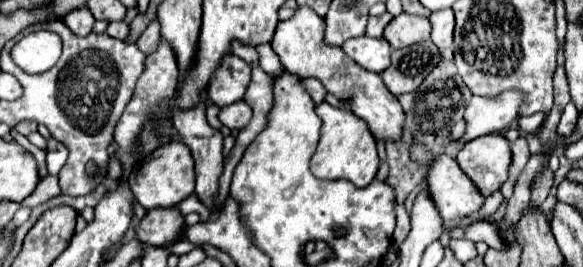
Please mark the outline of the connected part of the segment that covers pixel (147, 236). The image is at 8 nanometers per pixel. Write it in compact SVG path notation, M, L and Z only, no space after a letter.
M156 208L156 212L148 212L136 234L138 240L148 242L152 246L164 246L180 240L184 230L184 216L178 208Z

